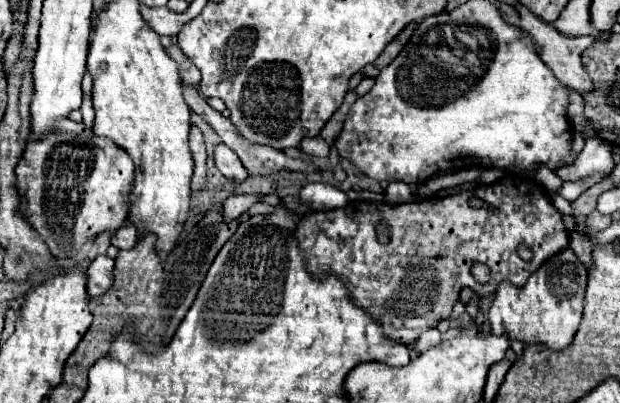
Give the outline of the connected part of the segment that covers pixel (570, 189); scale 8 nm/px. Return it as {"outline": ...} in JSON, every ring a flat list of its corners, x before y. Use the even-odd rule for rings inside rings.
{"outline":[[594,174,594,178,586,178,582,182,566,182,558,194,564,196,568,202,574,202,582,192,586,192,590,186,594,186,598,182,602,182,600,174]]}

